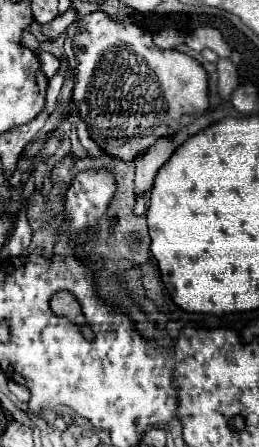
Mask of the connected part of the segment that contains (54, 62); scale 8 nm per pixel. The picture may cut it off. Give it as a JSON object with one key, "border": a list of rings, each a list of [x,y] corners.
{"border":[[[43,53],[43,61],[41,61],[41,69],[43,69],[43,73],[51,79],[55,73],[57,73],[57,69],[59,69],[59,59],[57,57],[53,57],[53,55],[49,55],[49,53]]]}

